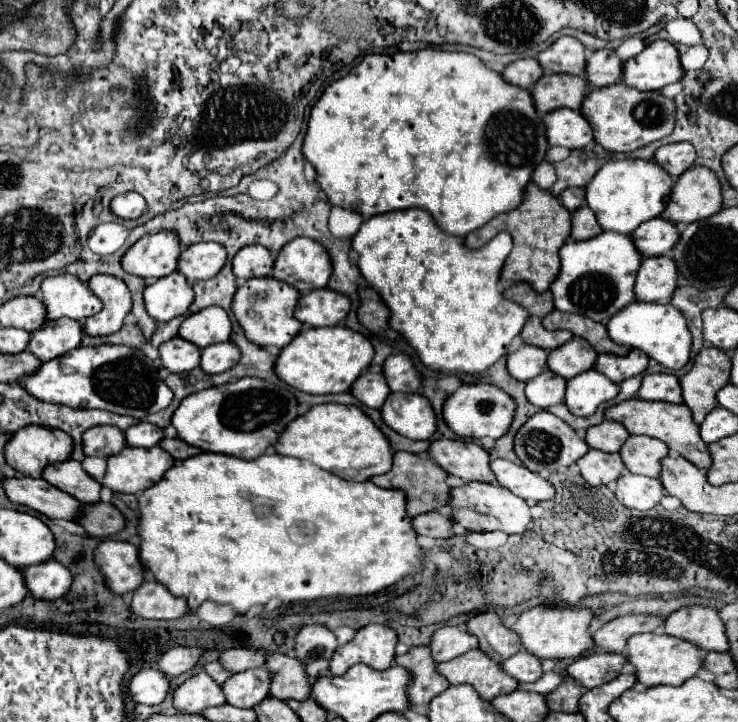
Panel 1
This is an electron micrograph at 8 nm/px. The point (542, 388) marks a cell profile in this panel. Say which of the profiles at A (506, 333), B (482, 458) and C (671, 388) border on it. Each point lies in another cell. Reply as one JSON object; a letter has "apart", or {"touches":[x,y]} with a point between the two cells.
{"A":"apart","B":"apart","C":"apart"}

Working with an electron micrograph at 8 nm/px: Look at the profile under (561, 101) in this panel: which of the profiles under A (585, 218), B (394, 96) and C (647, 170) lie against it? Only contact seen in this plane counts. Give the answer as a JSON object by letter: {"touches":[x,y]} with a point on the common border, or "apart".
{"A":"apart","B":{"touches":[532,103]},"C":"apart"}

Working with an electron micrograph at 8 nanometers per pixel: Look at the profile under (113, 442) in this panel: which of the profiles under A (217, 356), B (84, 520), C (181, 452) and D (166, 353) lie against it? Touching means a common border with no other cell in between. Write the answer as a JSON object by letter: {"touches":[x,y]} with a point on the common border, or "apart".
{"A":"apart","B":"apart","C":"apart","D":"apart"}

